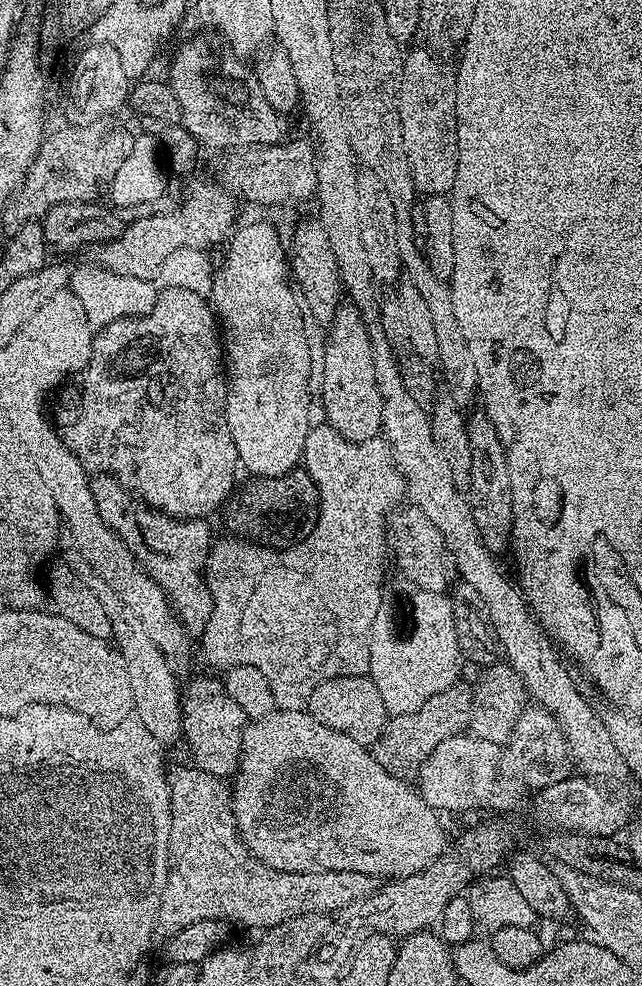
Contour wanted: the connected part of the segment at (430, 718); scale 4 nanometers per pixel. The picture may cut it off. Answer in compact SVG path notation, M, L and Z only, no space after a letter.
M457 682L447 692L439 692L422 702L422 706L410 714L392 716L376 743L371 745L370 751L386 774L399 780L415 781L426 758L430 758L430 754L434 754L434 750L438 750L446 738L454 738L469 731L471 713L471 687L467 683Z

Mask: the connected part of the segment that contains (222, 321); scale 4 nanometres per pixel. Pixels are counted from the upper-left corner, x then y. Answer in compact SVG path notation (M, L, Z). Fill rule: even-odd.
M242 224L231 233L223 249L224 261L221 264L219 261L215 269L210 293L210 303L222 329L222 347L226 357L226 422L234 438L237 461L243 467L245 464L253 477L281 476L301 463L310 427L310 397L307 392L310 353L306 344L308 328L304 324L306 316L301 301L290 279L290 256L285 241L284 244L280 241L272 224Z

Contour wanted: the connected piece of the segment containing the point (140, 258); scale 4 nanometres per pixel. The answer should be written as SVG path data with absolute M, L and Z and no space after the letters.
M219 183L196 184L173 212L160 210L153 215L139 218L138 221L129 223L113 240L99 245L95 249L95 263L114 274L151 280L159 273L166 258L174 254L174 250L207 249L208 244L223 245L237 223L235 203L237 201Z

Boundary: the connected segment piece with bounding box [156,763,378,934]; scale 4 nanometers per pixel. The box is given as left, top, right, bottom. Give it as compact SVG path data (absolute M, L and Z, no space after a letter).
M176 764L173 768L171 765L167 769L168 793L170 794L170 846L168 847L168 877L166 878L166 886L162 890L160 909L156 915L156 926L161 933L164 931L164 934L171 934L178 930L186 930L186 926L194 926L194 922L206 922L207 920L227 920L236 926L245 924L248 928L267 930L307 912L323 912L325 914L343 912L359 904L360 901L371 896L376 891L378 887L377 877L367 876L366 874L347 872L346 870L334 870L333 872L279 872L270 866L266 866L246 847L243 838L240 837L236 819L232 813L232 798L229 785L221 777L209 777L200 768L185 764Z

